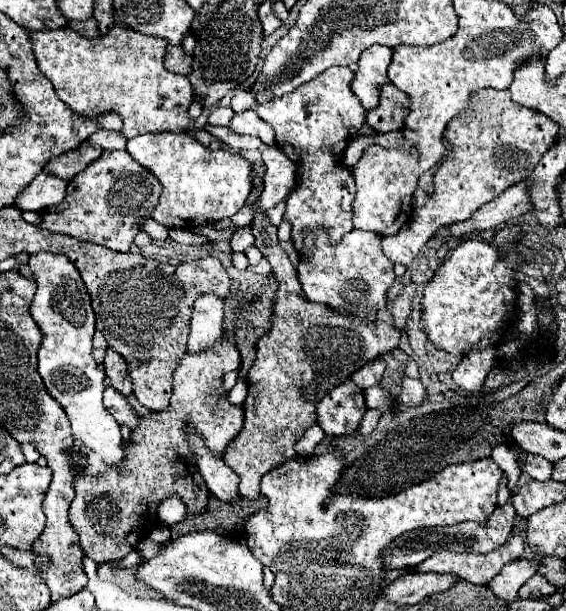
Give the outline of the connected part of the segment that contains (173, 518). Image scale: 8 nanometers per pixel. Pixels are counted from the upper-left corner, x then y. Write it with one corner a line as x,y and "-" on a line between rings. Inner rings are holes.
170,495
168,499
164,499
158,507
158,519
164,525
174,525
178,521
182,521
186,517
186,505
180,499
180,495

